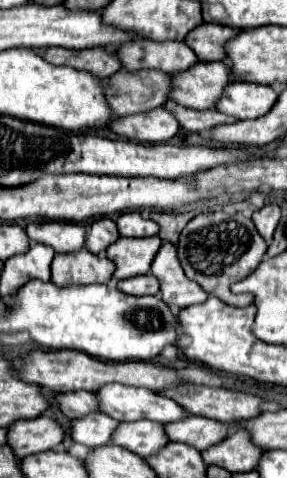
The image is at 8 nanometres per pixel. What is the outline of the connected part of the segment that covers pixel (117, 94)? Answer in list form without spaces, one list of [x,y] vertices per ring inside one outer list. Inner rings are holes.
[[[118,70],[106,84],[104,96],[116,116],[148,112],[168,100],[170,76],[160,70]]]

